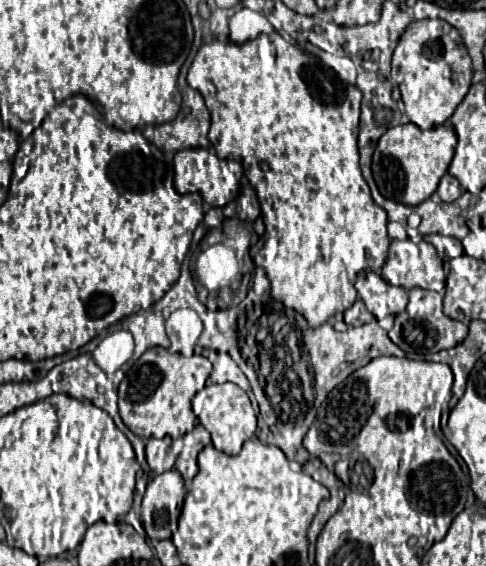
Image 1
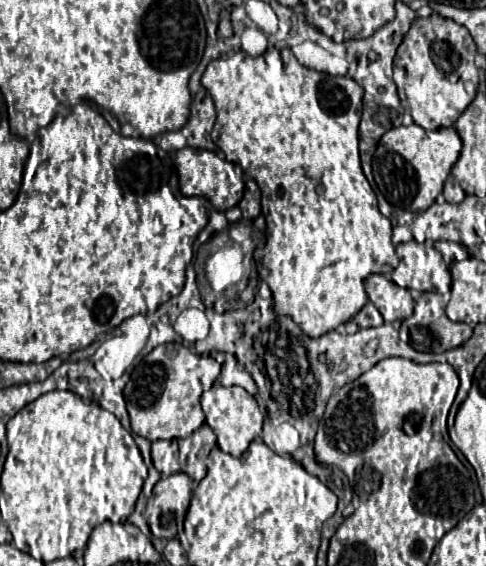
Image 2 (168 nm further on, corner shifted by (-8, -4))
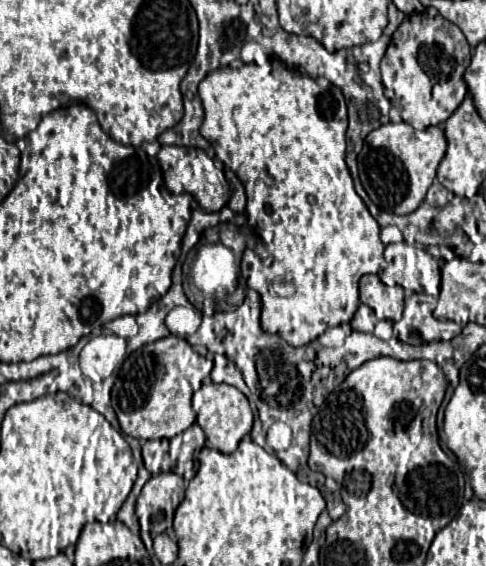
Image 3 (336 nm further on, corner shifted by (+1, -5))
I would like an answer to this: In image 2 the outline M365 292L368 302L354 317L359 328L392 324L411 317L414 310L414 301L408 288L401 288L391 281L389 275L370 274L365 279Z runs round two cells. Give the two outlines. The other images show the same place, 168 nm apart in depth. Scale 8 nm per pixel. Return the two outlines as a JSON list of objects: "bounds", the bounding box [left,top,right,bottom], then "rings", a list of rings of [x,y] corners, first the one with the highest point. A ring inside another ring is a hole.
[{"bounds":[365,274,414,324],"rings":[[[370,274],[365,279],[365,292],[368,301],[371,301],[384,323],[392,324],[411,317],[414,310],[414,301],[408,288],[401,288],[391,281],[389,275]]]},{"bounds":[354,301,384,329],"rings":[[[371,301],[366,302],[361,311],[356,314],[354,320],[359,325],[359,328],[364,329],[384,324],[383,316],[380,316],[379,310],[375,308],[375,305]]]}]

